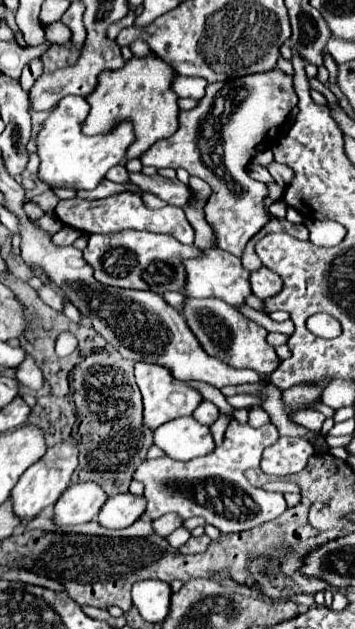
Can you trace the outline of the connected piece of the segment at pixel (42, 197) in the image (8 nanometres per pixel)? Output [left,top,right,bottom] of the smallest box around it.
[30,189,60,211]

